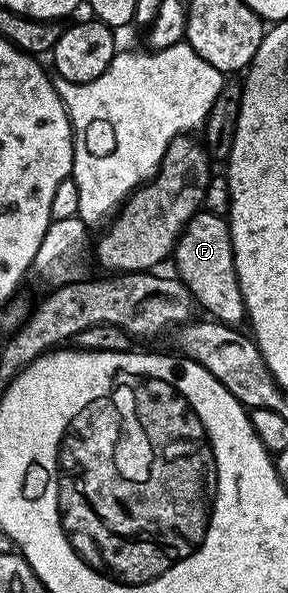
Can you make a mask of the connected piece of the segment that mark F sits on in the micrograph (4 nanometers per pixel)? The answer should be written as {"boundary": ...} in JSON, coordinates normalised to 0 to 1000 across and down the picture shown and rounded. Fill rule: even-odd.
{"boundary":[[[694,352],[615,400],[594,442],[615,447],[611,467],[656,487],[674,511],[715,523],[743,543],[774,543],[788,550],[833,551],[854,541],[844,492],[823,477],[816,432],[802,411],[802,391],[792,373],[771,363],[736,361],[729,354]]]}

